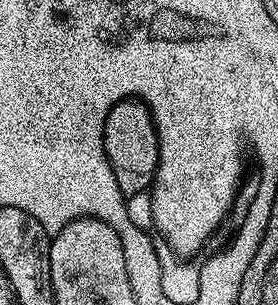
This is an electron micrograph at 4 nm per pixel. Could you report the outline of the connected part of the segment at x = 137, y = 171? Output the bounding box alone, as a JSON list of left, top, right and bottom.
[104,99,160,197]

